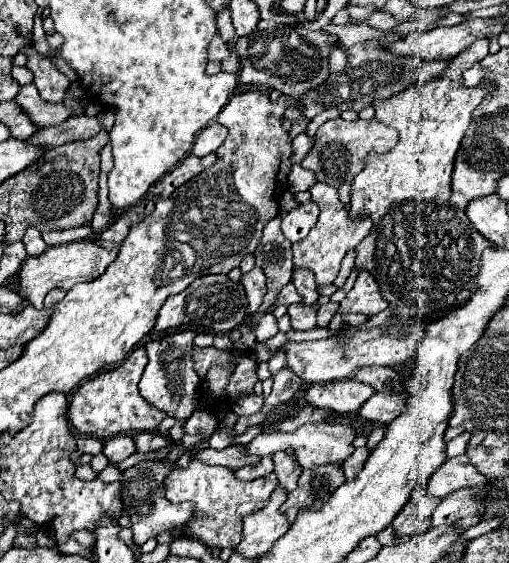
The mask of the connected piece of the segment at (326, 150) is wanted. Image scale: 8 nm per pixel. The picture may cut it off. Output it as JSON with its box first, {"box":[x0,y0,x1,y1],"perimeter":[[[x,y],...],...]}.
{"box":[301,117,397,187],"perimeter":[[[337,117],[337,119],[331,119],[319,127],[317,141],[301,165],[305,169],[315,171],[319,181],[339,187],[339,181],[351,181],[353,175],[357,175],[357,171],[361,171],[363,159],[367,157],[369,151],[385,153],[391,147],[395,147],[395,143],[397,143],[397,131],[393,131],[389,125],[385,125],[377,119],[345,121],[345,119]]]}

